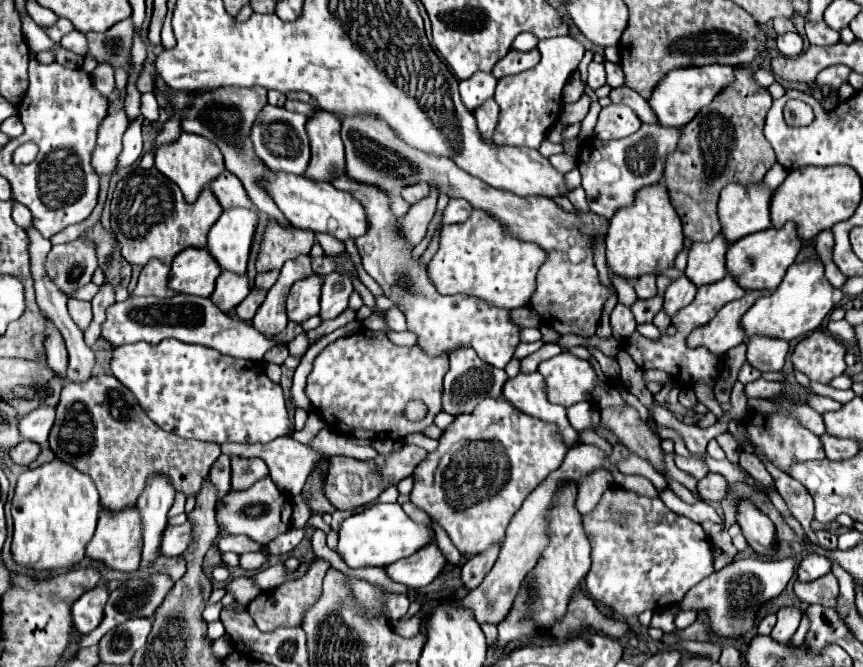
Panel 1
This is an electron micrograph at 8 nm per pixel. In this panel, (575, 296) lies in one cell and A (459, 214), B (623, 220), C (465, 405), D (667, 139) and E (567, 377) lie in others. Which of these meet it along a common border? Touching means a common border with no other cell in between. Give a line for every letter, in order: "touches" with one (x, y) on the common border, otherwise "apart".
A: touches (463, 199)
B: touches (607, 228)
C: apart
D: touches (599, 214)
E: apart

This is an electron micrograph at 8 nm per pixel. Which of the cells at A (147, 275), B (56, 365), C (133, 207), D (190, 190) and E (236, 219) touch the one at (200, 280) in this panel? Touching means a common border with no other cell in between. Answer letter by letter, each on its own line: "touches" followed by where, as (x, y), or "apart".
A: touches (167, 281)
B: apart
C: touches (185, 249)
D: apart
E: touches (213, 259)

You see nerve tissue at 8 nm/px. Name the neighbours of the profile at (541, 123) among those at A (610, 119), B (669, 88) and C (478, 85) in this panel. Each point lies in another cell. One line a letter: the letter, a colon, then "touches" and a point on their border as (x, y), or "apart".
A: apart
B: apart
C: touches (495, 87)

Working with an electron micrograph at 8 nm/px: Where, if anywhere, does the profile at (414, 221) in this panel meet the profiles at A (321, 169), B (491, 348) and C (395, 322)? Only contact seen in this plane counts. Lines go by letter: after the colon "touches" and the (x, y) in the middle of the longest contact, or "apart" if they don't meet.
A: apart
B: touches (403, 234)
C: apart

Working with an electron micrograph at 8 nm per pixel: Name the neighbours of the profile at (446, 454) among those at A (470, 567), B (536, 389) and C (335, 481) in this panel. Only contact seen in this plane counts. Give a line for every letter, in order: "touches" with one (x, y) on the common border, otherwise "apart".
A: touches (484, 549)
B: touches (538, 418)
C: touches (419, 463)

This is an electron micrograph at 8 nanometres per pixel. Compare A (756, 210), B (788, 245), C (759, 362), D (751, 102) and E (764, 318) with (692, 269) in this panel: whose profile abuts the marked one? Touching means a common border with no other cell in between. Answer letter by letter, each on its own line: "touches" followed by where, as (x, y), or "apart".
A: touches (724, 238)
B: touches (725, 260)
C: apart
D: touches (706, 241)
E: apart

